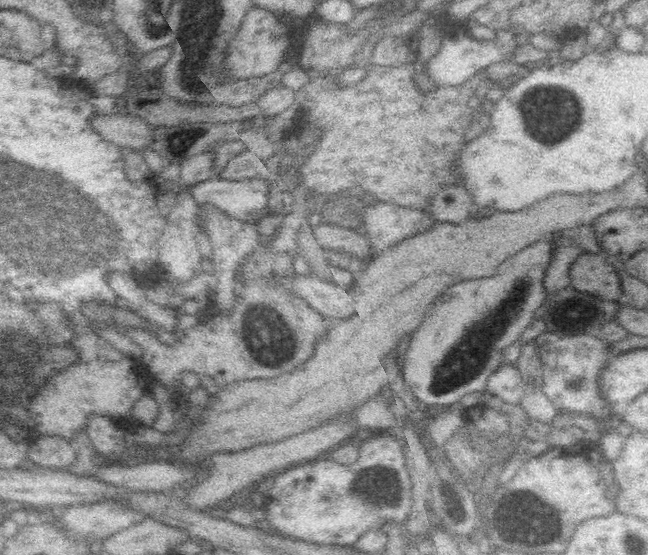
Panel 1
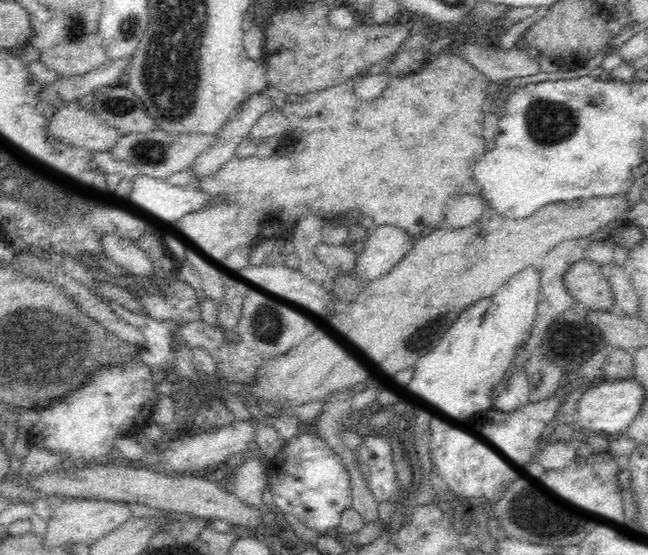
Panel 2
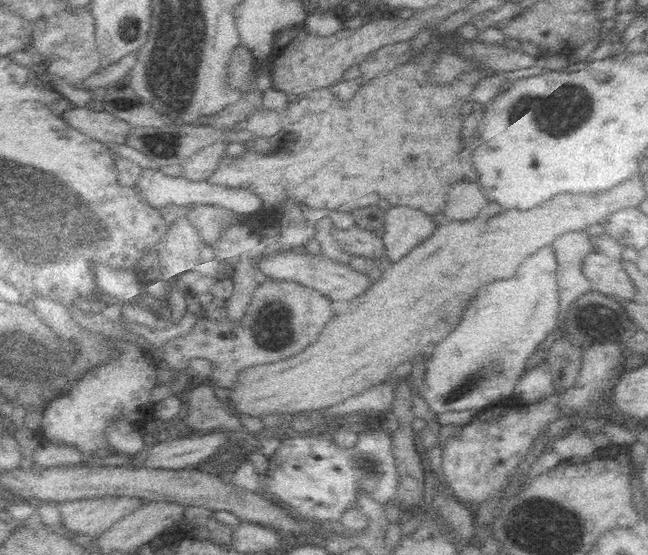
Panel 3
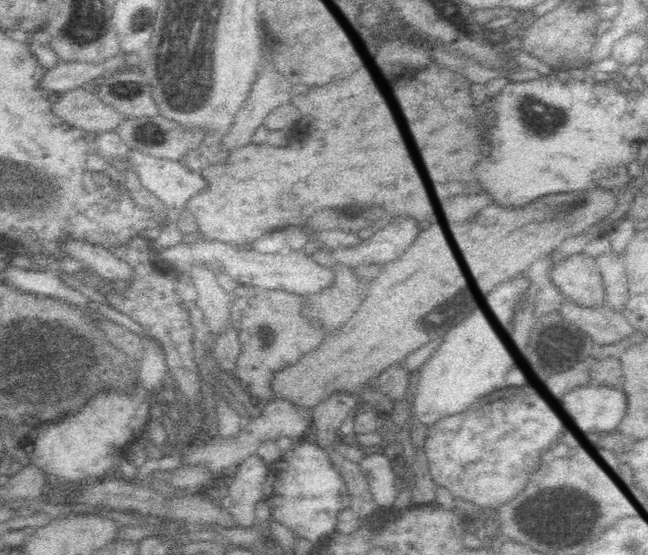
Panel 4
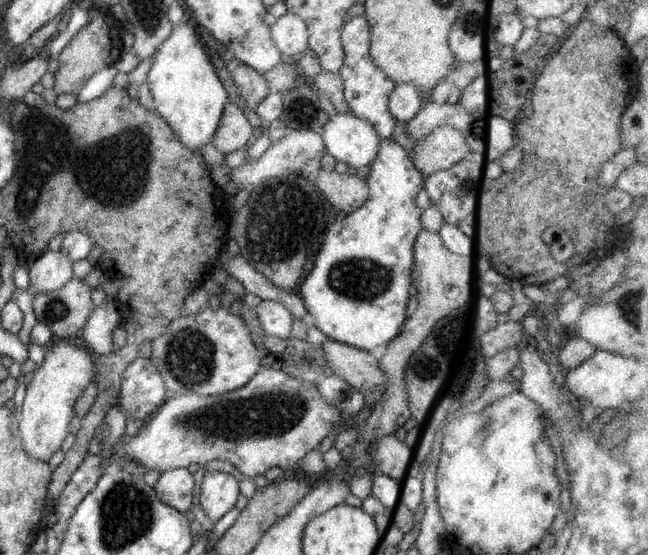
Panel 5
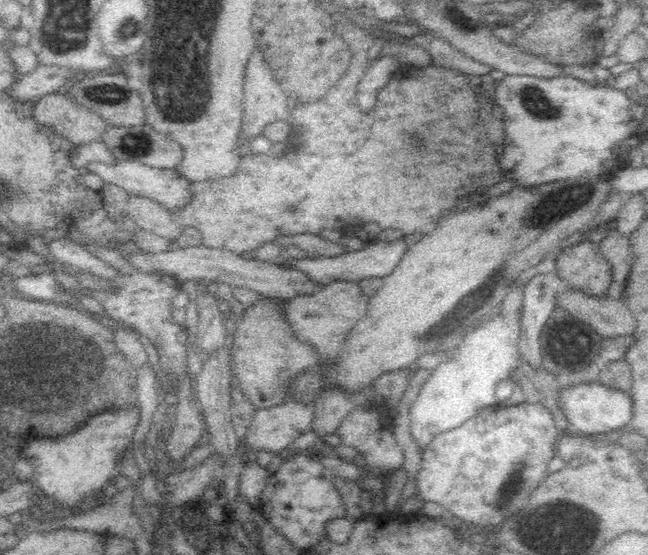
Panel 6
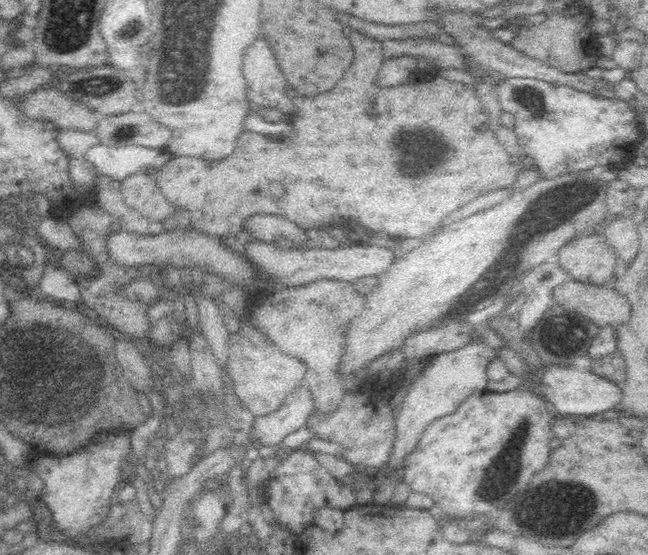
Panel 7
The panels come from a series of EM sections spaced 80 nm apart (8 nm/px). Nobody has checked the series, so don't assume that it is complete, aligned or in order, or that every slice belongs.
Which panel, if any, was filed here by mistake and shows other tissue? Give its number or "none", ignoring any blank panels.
5

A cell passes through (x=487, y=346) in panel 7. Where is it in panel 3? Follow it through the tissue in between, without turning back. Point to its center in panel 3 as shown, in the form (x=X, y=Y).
(x=480, y=362)

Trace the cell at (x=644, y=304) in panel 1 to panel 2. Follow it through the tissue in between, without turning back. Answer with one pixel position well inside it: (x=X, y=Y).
(x=625, y=296)

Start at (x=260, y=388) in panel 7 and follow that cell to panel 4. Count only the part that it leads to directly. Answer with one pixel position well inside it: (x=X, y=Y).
(x=273, y=336)

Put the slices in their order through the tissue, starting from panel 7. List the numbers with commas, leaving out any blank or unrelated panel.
7, 6, 4, 2, 3, 1

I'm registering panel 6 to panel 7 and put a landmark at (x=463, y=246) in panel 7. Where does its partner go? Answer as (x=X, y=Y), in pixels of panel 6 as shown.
(x=461, y=245)

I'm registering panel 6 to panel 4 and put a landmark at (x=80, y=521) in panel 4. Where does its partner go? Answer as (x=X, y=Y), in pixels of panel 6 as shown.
(x=75, y=527)

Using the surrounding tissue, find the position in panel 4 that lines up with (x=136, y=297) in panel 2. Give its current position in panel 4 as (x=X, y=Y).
(x=132, y=308)

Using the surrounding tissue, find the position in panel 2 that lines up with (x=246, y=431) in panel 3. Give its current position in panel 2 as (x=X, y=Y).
(x=248, y=433)

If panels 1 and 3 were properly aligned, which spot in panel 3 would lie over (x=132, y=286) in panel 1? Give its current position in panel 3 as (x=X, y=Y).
(x=130, y=289)

